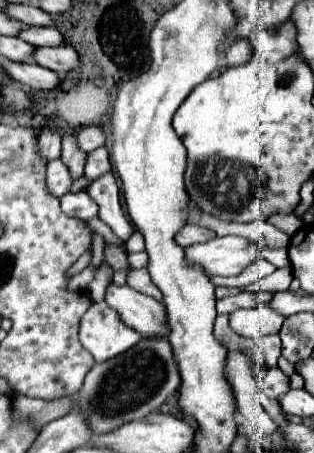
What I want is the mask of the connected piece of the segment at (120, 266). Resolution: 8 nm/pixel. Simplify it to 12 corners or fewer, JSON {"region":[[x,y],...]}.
{"region":[[107,245],[105,259],[113,271],[131,271],[127,255]]}

